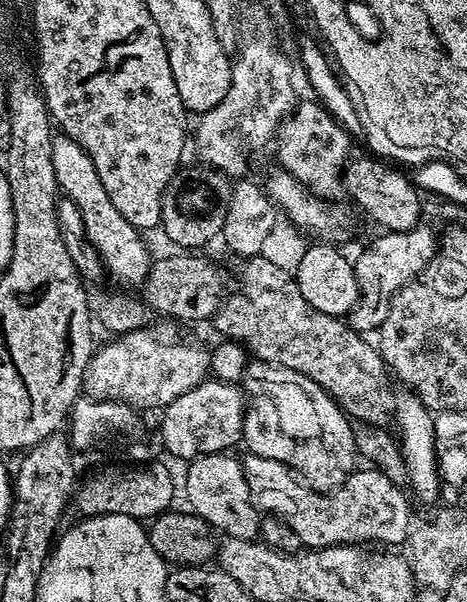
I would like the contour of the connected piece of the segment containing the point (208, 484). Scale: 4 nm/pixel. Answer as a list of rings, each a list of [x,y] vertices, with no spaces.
[[[226,452],[205,453],[192,458],[185,473],[185,497],[189,500],[188,508],[218,534],[251,541],[260,534],[263,517],[253,504],[240,460],[229,456]]]

